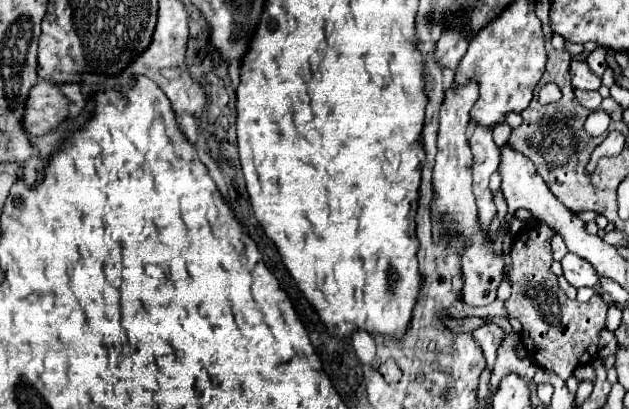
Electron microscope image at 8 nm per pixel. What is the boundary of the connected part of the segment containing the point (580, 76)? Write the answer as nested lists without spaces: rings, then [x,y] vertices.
[[[579,59],[571,61],[571,83],[575,89],[599,89],[601,87],[601,79],[591,73],[585,61],[579,61]]]

